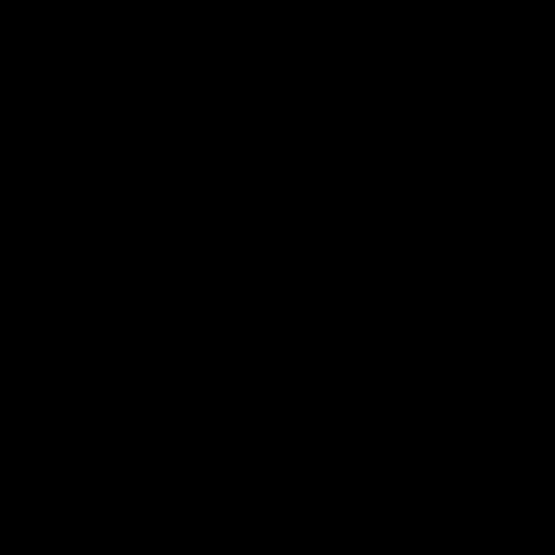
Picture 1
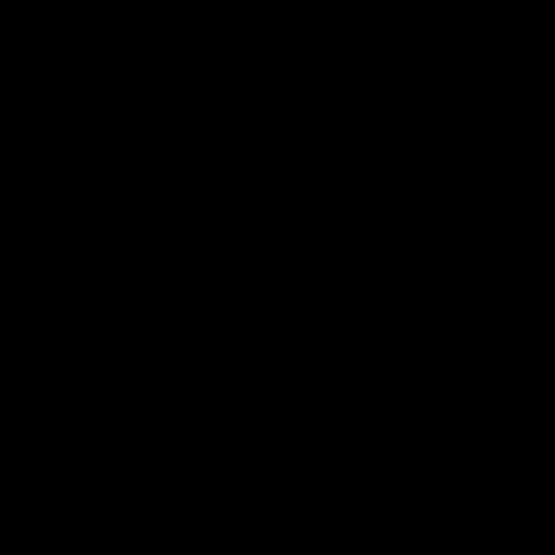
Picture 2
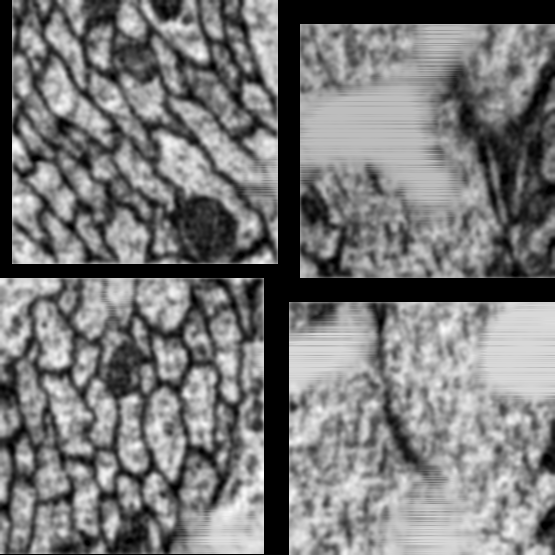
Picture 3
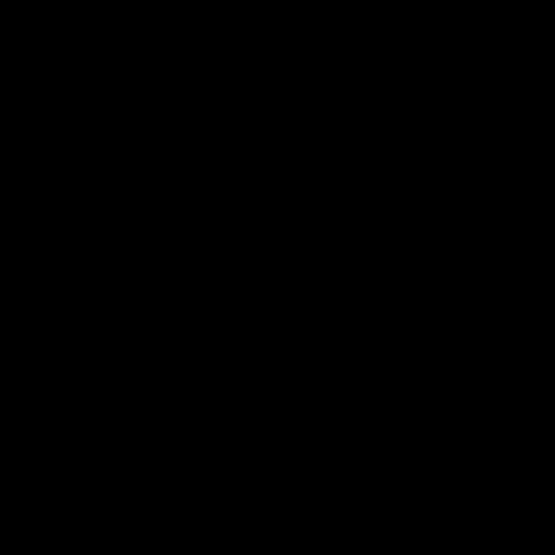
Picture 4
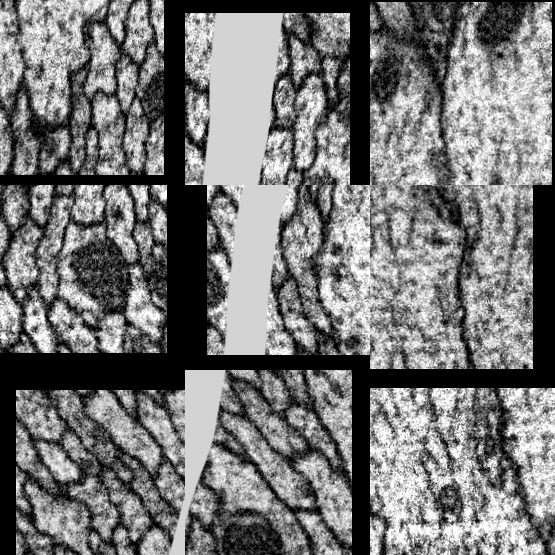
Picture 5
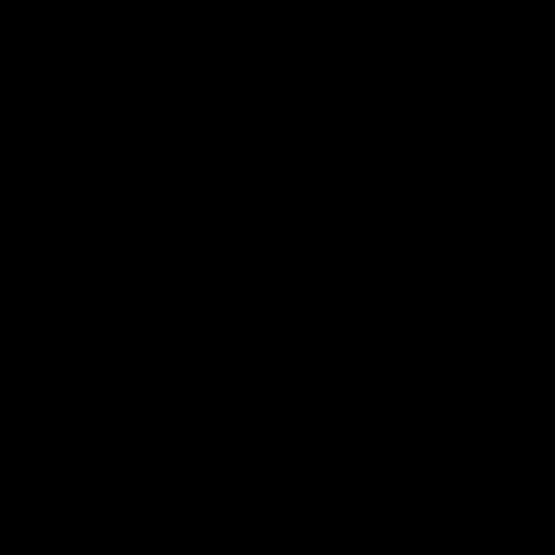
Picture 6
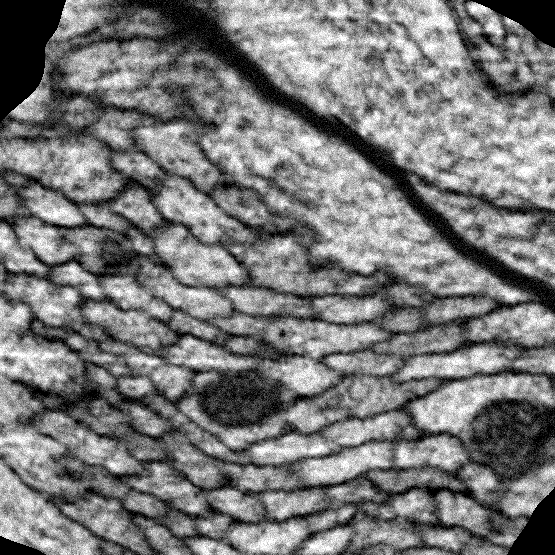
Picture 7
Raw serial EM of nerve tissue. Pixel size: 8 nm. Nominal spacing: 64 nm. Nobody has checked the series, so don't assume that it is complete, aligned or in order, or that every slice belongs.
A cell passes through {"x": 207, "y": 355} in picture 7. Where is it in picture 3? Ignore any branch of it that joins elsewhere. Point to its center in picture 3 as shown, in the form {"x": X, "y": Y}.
{"x": 86, "y": 495}

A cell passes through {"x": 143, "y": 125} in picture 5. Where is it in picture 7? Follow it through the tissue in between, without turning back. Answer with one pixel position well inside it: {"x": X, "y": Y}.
{"x": 128, "y": 292}

